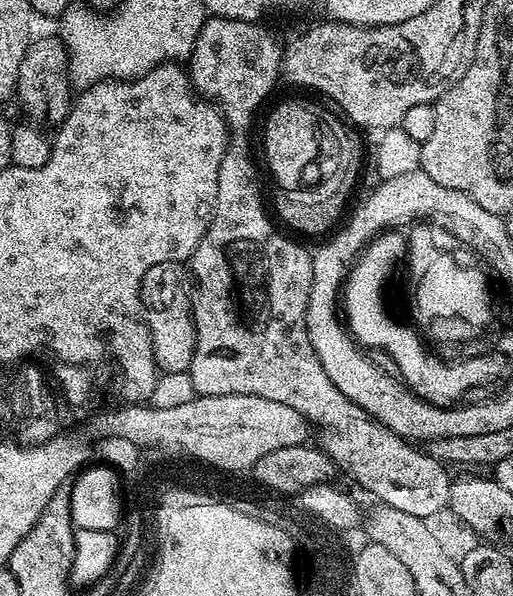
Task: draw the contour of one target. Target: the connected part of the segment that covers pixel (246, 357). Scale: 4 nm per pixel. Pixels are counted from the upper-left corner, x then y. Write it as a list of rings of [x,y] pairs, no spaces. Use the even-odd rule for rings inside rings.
[[[205,18],[202,29],[196,38],[196,43],[192,47],[192,53],[186,59],[186,70],[193,91],[197,95],[215,103],[220,108],[220,114],[228,125],[228,134],[230,136],[228,148],[222,157],[222,165],[218,169],[216,214],[212,216],[212,223],[208,227],[208,232],[202,237],[198,249],[194,249],[190,260],[190,266],[192,266],[190,298],[192,301],[192,320],[196,326],[196,348],[194,349],[192,363],[187,369],[188,375],[192,378],[192,390],[196,395],[253,395],[254,397],[266,397],[266,401],[278,401],[278,405],[288,405],[290,409],[294,409],[299,413],[303,419],[308,420],[315,430],[316,427],[320,430],[319,449],[326,452],[336,462],[337,468],[343,474],[345,471],[346,474],[352,475],[353,481],[358,486],[365,487],[374,498],[380,499],[376,501],[379,501],[385,507],[402,509],[402,513],[410,513],[410,517],[418,517],[425,521],[431,520],[431,515],[436,515],[440,510],[445,510],[448,507],[450,485],[453,480],[453,476],[451,474],[448,475],[449,468],[434,457],[430,457],[423,450],[418,451],[414,448],[417,446],[414,446],[404,436],[396,434],[389,427],[373,419],[371,415],[367,415],[357,403],[350,401],[348,397],[338,390],[334,385],[334,381],[330,381],[330,377],[326,377],[326,371],[322,369],[322,365],[312,348],[312,343],[308,340],[308,326],[306,325],[308,298],[312,292],[312,255],[302,244],[295,243],[294,240],[287,239],[282,232],[276,231],[275,225],[268,220],[268,215],[264,212],[264,195],[260,192],[260,175],[256,172],[256,163],[252,160],[251,153],[248,152],[247,135],[248,130],[252,127],[252,114],[255,113],[256,106],[275,89],[276,82],[281,82],[282,79],[282,43],[280,47],[279,41],[263,27],[264,25],[260,21],[251,23],[241,19]]]

